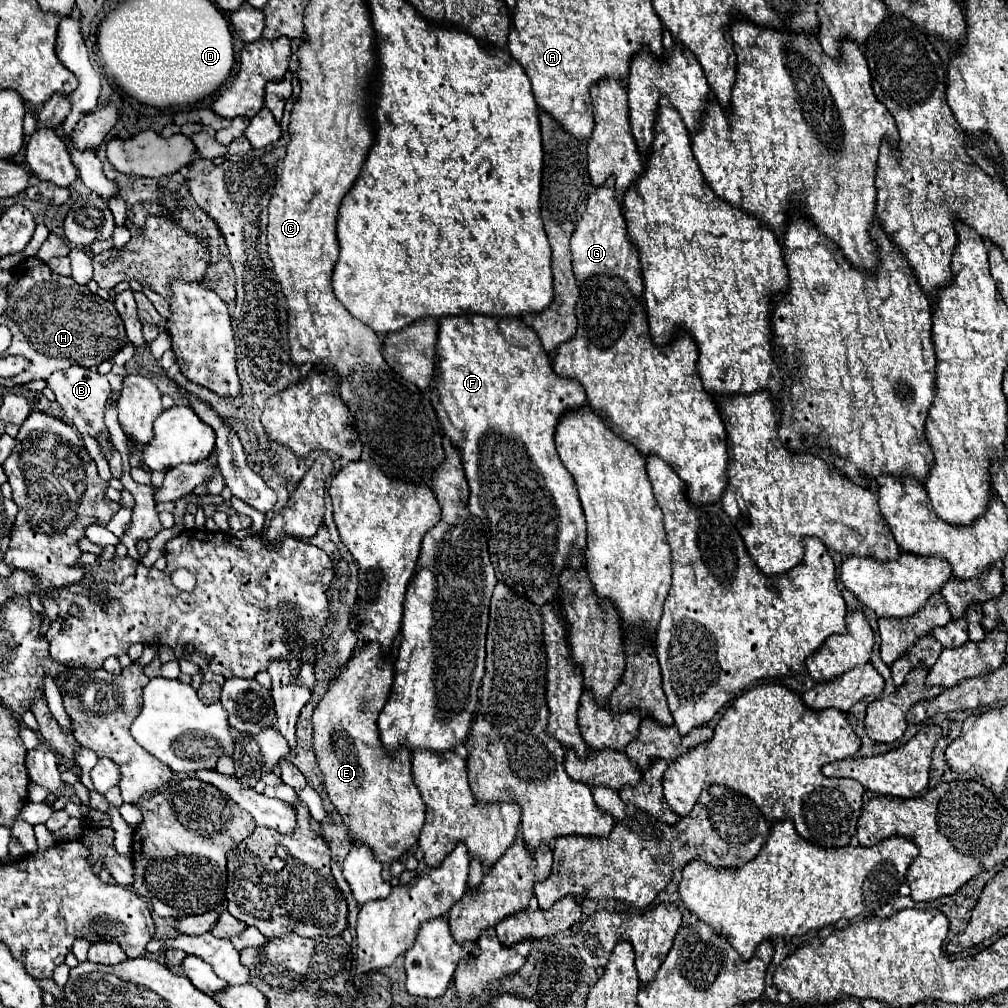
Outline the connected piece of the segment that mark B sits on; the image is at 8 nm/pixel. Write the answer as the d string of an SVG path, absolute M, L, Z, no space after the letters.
M71 366L67 370L61 372L53 372L53 376L47 380L47 386L55 392L57 402L61 404L65 418L81 432L81 434L89 434L97 440L105 440L109 442L109 434L107 434L107 426L105 426L105 418L103 418L103 410L105 410L105 402L111 394L109 382L105 376L97 374L95 370L87 370L81 366Z

